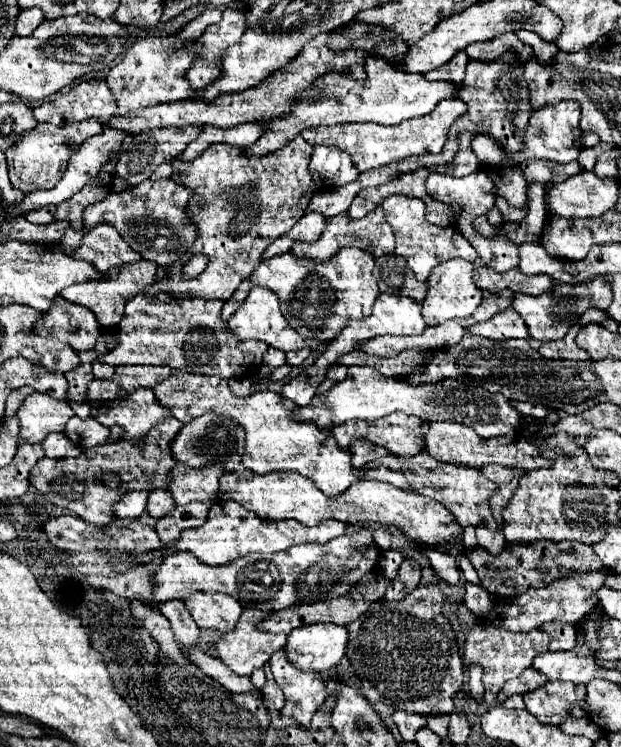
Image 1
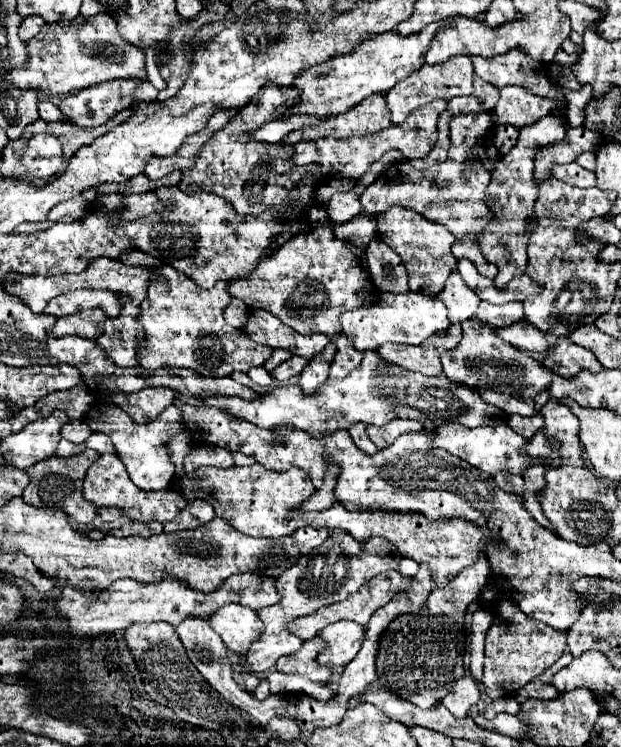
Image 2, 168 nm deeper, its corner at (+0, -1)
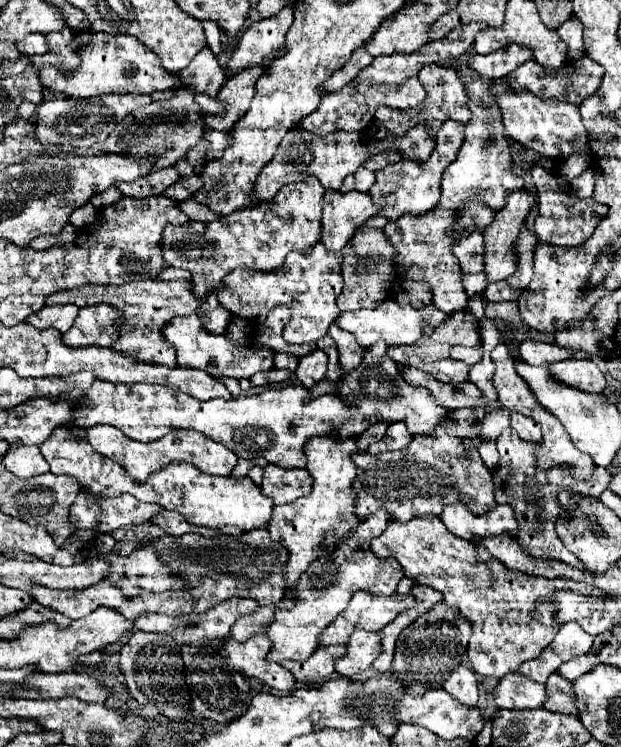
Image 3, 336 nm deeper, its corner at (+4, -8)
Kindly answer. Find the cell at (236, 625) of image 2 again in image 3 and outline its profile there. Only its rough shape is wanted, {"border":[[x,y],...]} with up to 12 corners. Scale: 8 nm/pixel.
{"border":[[266,636],[242,644],[226,640],[228,666],[274,690],[288,692],[296,680],[266,660]]}

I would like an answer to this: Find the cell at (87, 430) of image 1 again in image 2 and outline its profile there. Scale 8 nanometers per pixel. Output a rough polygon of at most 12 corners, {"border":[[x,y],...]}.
{"border":[[106,433],[84,445],[100,459],[84,479],[84,497],[118,505],[130,519],[172,521],[186,499],[172,487],[138,489]]}

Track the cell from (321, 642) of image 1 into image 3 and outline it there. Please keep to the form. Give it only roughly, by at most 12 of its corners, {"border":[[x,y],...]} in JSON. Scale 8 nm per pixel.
{"border":[[356,630],[336,672],[352,678],[382,652],[378,632]]}

